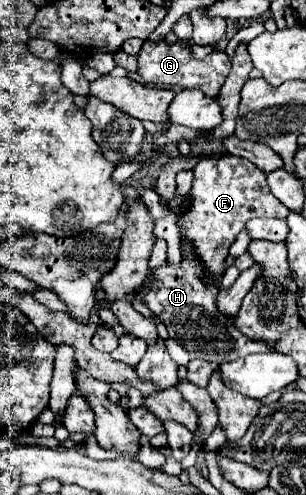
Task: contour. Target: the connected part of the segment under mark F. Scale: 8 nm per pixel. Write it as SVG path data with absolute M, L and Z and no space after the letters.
M223 156L223 158L203 158L199 160L197 168L193 168L193 188L191 188L191 206L185 214L179 216L177 226L185 240L189 238L193 244L193 252L199 262L205 266L209 282L217 284L225 272L225 258L229 254L229 246L233 244L235 236L243 230L245 222L251 218L286 218L289 210L269 192L265 174L257 170L249 160L237 156Z

